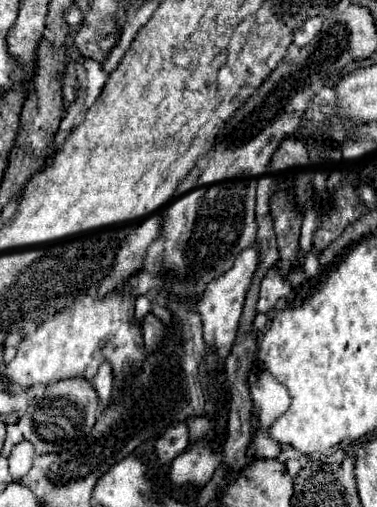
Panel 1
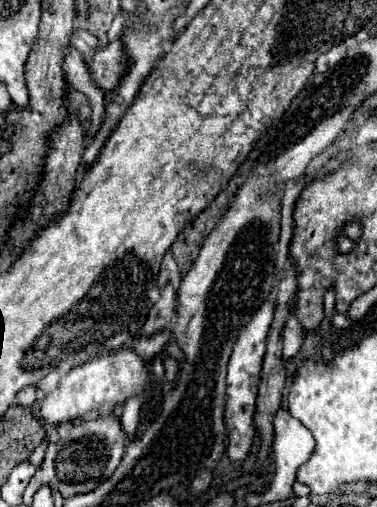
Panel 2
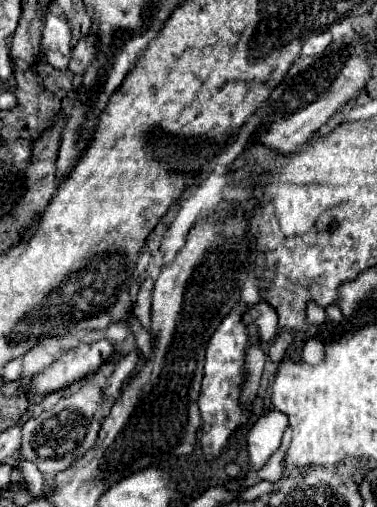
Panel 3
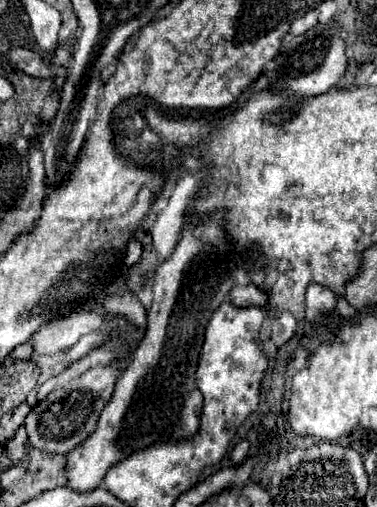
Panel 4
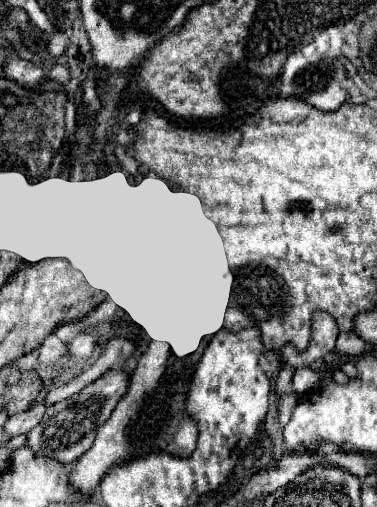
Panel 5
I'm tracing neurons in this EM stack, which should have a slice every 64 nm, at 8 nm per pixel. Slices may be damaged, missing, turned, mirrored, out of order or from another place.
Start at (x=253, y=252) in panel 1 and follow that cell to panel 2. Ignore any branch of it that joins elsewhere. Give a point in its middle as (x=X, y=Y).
(x=244, y=368)

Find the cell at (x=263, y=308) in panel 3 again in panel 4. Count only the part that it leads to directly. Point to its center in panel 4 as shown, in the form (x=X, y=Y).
(x=240, y=296)

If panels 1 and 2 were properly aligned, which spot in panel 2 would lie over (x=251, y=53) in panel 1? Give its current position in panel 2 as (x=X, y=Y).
(x=273, y=79)

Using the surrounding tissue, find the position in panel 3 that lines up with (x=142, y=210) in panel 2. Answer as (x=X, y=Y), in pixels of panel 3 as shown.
(x=124, y=191)

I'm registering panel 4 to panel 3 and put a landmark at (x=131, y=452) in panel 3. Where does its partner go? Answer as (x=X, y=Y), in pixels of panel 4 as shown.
(x=134, y=435)

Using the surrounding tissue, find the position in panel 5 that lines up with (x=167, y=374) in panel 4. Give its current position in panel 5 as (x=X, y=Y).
(x=166, y=392)

